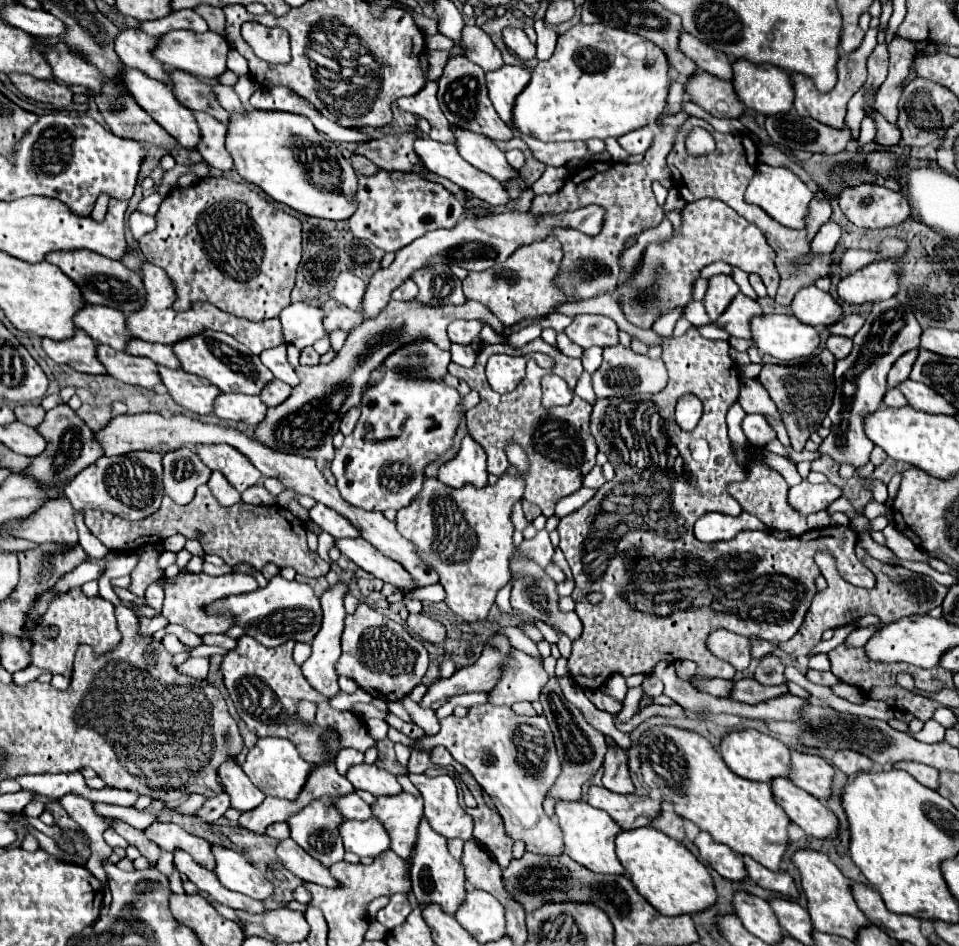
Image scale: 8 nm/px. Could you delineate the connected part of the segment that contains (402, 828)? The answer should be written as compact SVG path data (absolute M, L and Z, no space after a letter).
M400 792L396 796L376 796L372 814L384 824L390 836L390 848L410 862L410 846L418 836L418 822L422 818L422 798Z

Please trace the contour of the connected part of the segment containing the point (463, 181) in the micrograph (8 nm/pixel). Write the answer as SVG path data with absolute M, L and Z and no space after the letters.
M423 136L417 138L416 142L414 142L414 152L422 158L422 162L426 164L426 168L428 168L430 172L434 172L434 174L438 174L438 176L444 176L444 178L452 180L454 184L458 184L460 188L468 190L472 196L476 196L476 198L480 198L480 200L488 202L490 206L504 206L504 204L508 202L508 198L510 198L510 196L508 196L508 192L504 190L504 186L502 186L496 178L492 178L490 174L486 174L486 172L482 172L482 170L474 168L470 162L462 160L454 144L438 142L427 136Z

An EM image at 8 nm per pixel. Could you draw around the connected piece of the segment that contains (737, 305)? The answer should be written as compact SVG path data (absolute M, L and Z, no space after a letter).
M740 292L740 294L736 294L732 298L728 308L712 324L720 326L722 330L726 330L730 336L750 338L750 318L754 314L762 314L760 306L752 298L748 298L748 296L744 296Z

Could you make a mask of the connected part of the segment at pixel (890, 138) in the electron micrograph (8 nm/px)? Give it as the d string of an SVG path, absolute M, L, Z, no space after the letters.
M874 112L874 118L876 118L876 142L878 144L884 144L884 146L892 146L892 144L898 144L900 142L900 130L898 126L886 122L884 116L880 116L878 112Z

